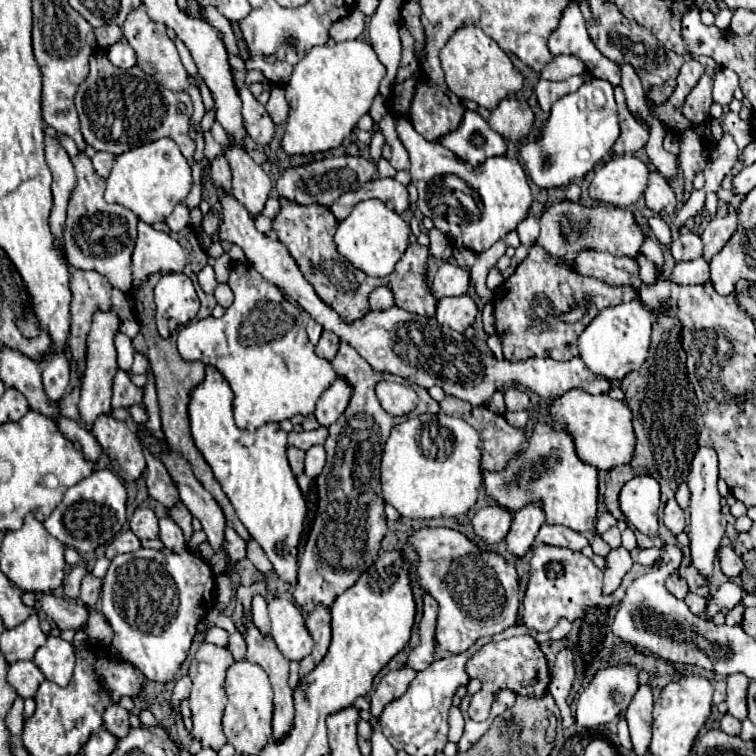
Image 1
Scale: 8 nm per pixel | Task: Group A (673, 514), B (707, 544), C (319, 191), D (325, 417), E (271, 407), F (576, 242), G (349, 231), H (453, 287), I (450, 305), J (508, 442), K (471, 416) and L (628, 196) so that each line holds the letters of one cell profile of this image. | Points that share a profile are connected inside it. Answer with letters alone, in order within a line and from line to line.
A
B
C
D
E
F
G
H
I
J K
L

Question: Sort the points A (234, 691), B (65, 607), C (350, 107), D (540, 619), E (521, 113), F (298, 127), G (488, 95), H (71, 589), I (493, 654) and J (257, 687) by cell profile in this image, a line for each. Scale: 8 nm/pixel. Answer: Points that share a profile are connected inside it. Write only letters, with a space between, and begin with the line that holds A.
A J
B
C F
D
E
G
H
I

